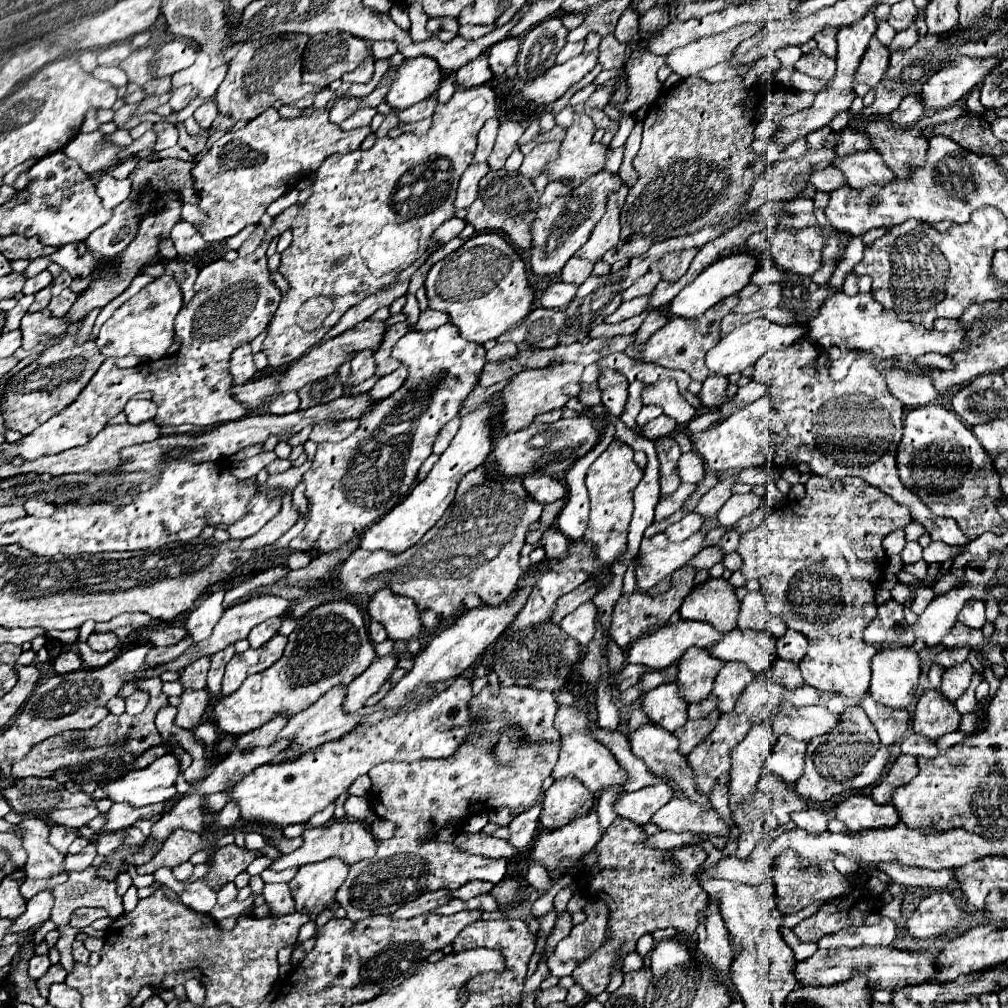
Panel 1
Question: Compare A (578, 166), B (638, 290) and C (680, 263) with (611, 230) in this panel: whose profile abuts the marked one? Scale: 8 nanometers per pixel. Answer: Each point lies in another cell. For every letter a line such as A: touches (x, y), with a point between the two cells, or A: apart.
A: apart
B: apart
C: apart

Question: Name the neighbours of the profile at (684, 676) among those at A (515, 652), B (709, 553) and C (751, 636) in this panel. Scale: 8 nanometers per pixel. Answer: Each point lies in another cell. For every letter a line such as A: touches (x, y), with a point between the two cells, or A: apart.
A: apart
B: apart
C: touches (714, 656)

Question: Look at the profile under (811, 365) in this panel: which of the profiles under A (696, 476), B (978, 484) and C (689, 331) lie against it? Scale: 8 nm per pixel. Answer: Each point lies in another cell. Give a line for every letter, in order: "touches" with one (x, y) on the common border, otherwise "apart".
A: touches (702, 459)
B: touches (915, 493)
C: apart

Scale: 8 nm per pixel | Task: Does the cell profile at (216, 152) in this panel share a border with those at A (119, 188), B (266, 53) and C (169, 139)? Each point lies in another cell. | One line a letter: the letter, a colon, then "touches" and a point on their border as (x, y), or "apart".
A: apart
B: touches (260, 112)
C: apart

